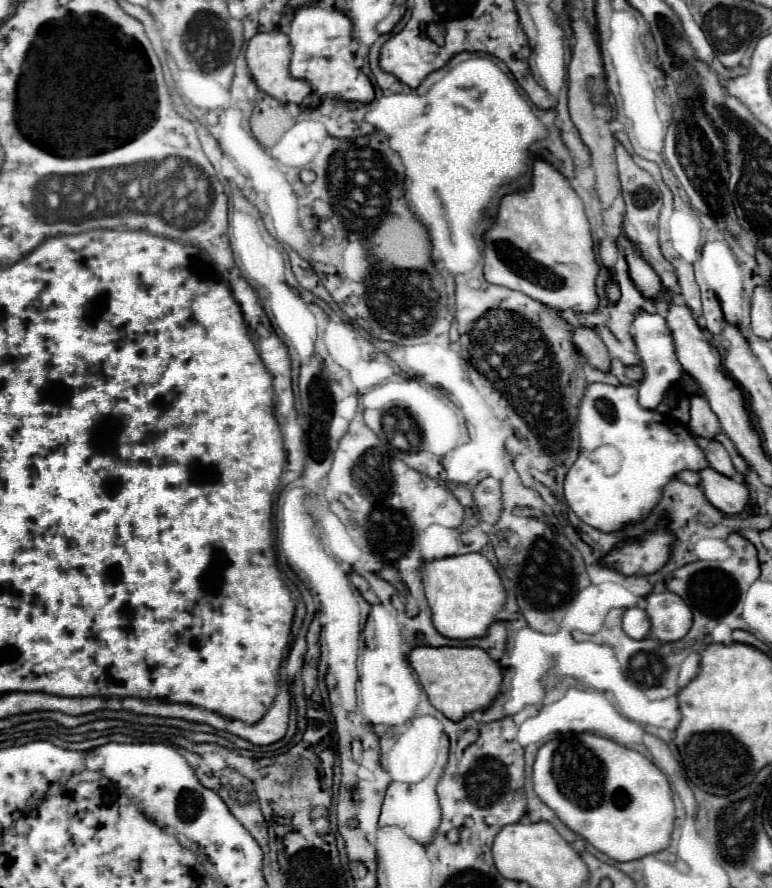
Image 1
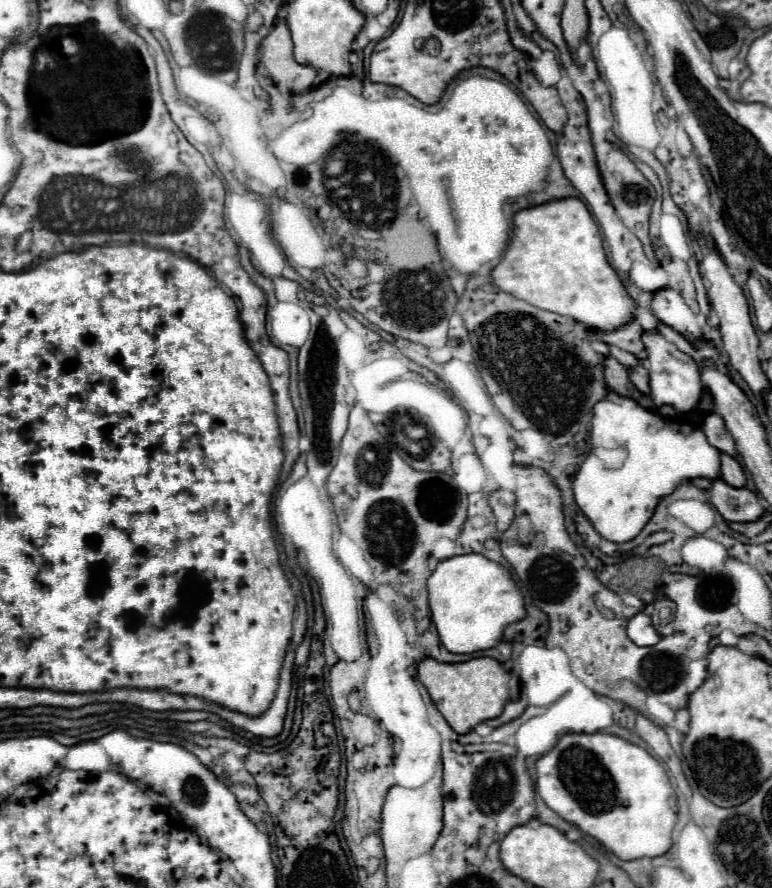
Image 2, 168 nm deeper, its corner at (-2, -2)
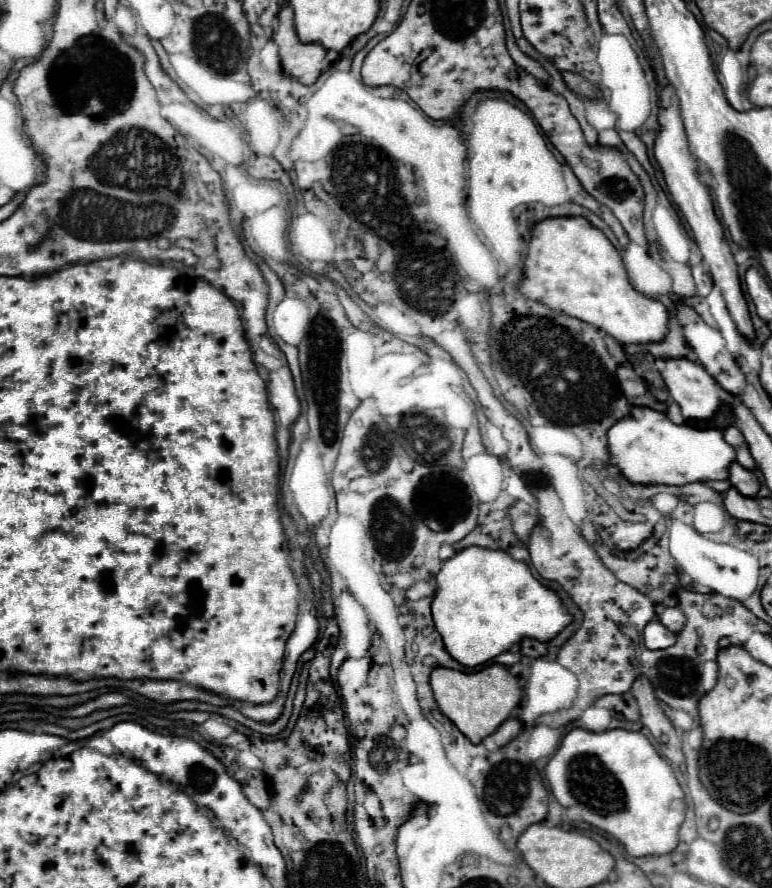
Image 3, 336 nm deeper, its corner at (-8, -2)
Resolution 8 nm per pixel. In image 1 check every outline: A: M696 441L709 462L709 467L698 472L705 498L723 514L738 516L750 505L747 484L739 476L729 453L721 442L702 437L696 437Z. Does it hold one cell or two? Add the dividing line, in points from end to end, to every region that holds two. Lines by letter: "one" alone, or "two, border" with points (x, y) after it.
A: two, border (709, 467), (728, 477), (738, 476)

